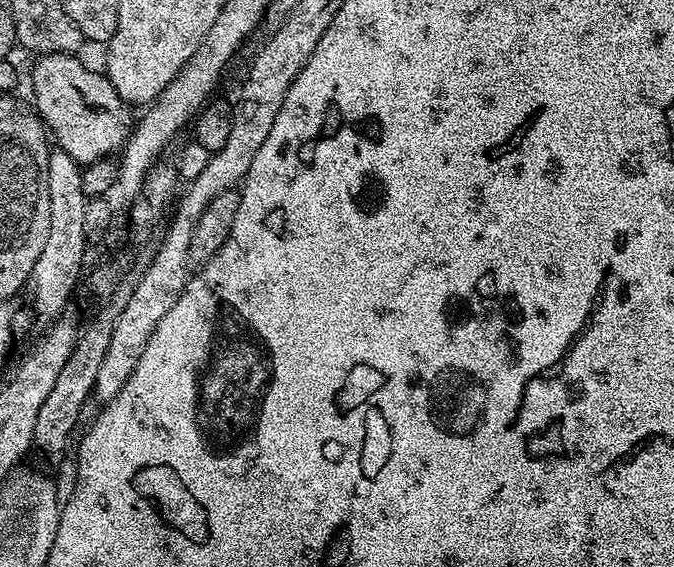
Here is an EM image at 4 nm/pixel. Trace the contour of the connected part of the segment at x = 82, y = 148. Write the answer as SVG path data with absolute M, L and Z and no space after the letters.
M46 52L32 68L32 92L36 95L34 111L40 117L51 139L66 151L74 162L87 166L119 153L128 142L134 127L133 109L116 94L114 86L103 71L95 72L80 61L79 55L70 52Z

